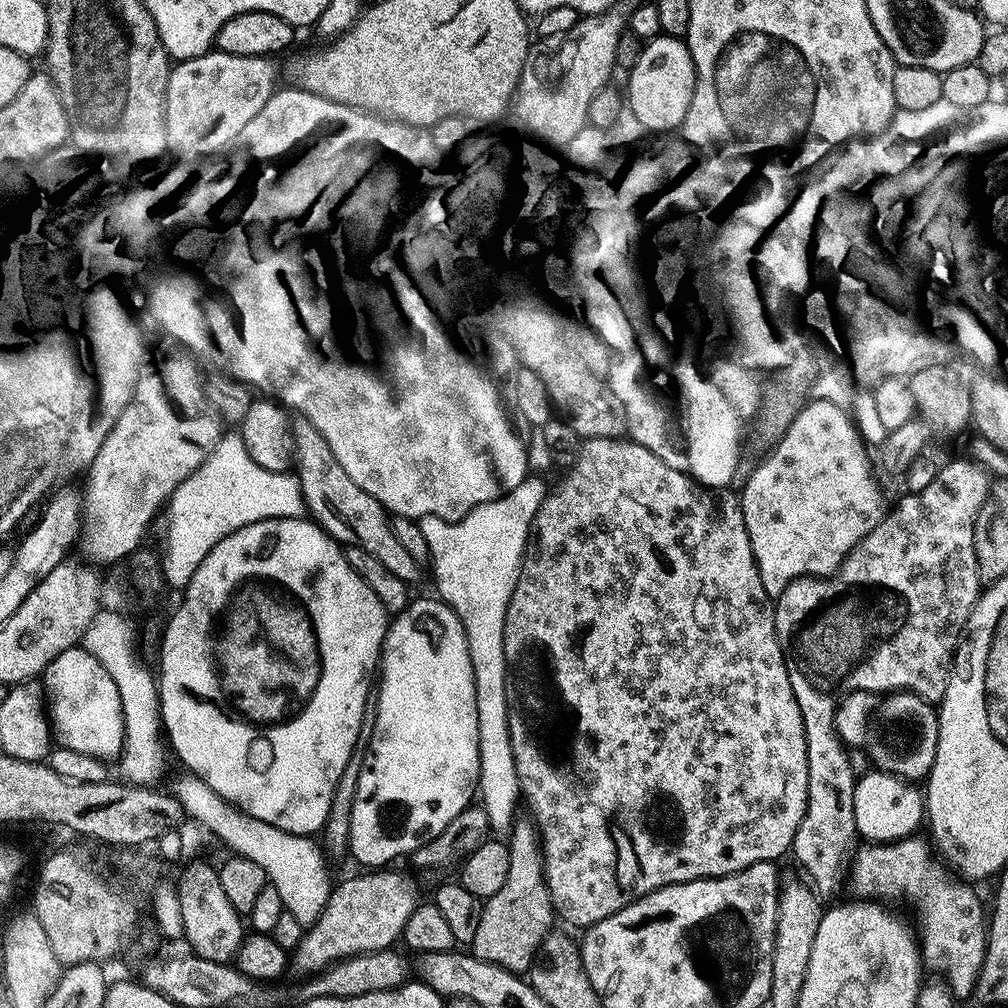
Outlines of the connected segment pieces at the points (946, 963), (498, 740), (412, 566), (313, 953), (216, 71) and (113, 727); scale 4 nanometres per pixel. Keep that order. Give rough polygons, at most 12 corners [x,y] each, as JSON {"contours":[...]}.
{"contours":[[[913,834],[864,842],[846,888],[909,900],[918,947],[953,997],[971,997],[988,948],[971,883]],[[526,478],[460,520],[418,523],[462,622],[478,702],[478,800],[517,819],[504,623],[532,519]],[[307,417],[293,419],[311,519],[415,585],[421,561]],[[402,873],[333,887],[294,949],[315,974],[393,947],[418,903]],[[209,50],[166,90],[177,161],[228,150],[278,88],[271,56]],[[82,646],[42,674],[55,743],[108,762],[118,688]]]}

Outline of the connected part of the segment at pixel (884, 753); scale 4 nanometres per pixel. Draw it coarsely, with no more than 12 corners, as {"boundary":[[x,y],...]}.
{"boundary":[[911,690],[885,695],[866,740],[871,767],[920,782],[940,717]]}

